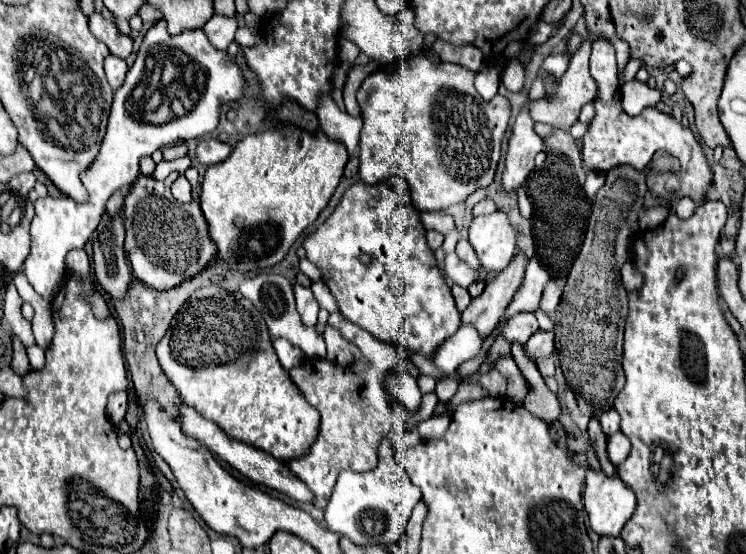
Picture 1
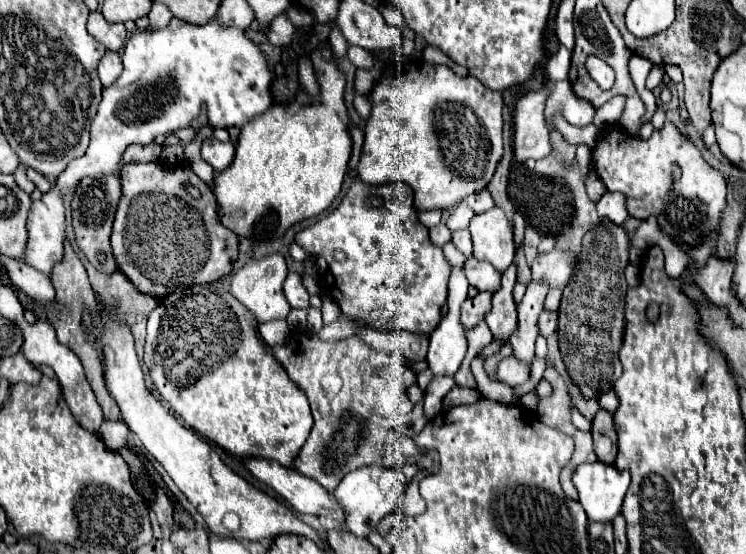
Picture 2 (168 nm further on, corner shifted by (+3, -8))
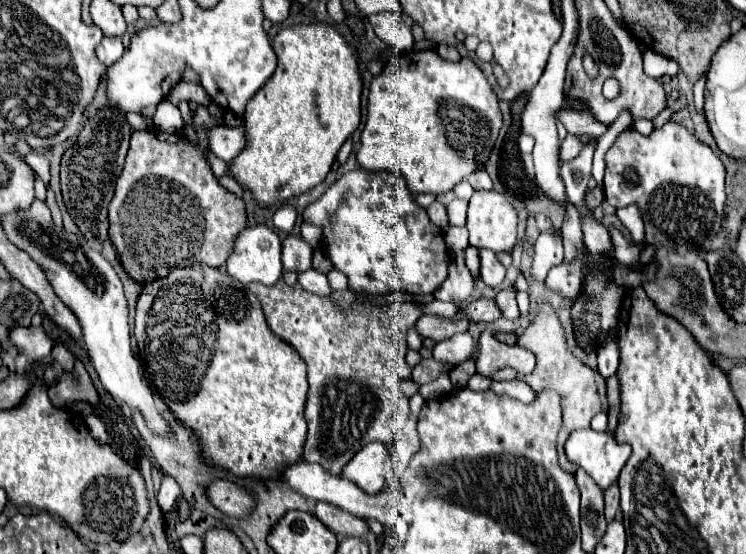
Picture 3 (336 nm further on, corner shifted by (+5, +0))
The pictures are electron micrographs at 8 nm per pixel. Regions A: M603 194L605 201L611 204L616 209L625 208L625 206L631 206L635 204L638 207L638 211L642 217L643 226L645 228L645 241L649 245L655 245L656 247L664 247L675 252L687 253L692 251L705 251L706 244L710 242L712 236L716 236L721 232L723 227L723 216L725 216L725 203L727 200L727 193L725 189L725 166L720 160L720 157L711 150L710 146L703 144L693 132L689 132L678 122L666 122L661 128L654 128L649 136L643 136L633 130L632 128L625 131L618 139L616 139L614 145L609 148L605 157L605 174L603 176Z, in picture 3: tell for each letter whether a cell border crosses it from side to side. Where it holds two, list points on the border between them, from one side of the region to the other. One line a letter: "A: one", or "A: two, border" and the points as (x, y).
A: one

